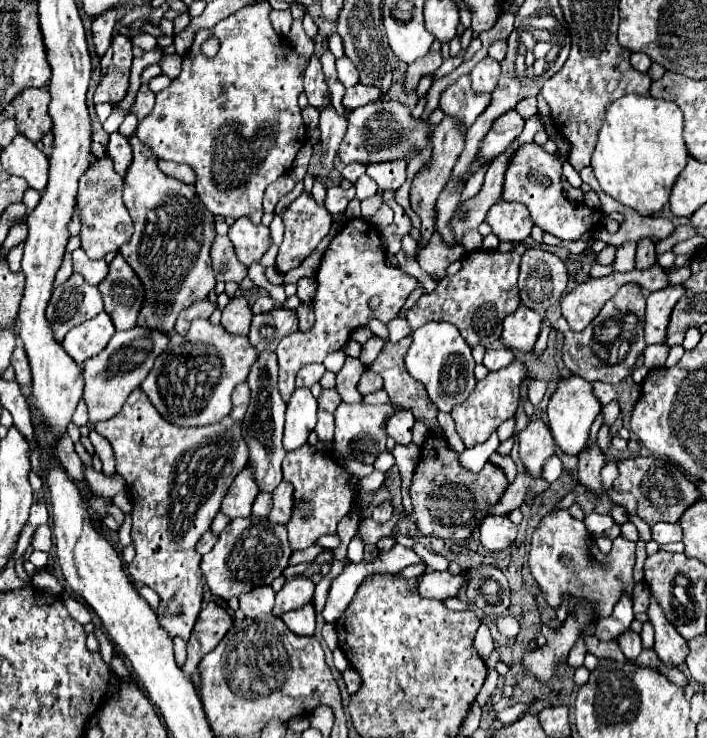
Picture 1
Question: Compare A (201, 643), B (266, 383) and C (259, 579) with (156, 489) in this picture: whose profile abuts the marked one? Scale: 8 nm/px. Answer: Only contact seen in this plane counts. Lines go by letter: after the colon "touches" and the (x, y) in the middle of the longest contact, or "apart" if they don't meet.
A: touches (195, 621)
B: touches (241, 423)
C: touches (201, 571)

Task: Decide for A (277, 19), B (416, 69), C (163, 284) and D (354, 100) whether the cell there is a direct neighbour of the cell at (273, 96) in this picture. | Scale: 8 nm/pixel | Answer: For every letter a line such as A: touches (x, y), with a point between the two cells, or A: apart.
A: touches (274, 28)
B: apart
C: touches (202, 202)
D: apart

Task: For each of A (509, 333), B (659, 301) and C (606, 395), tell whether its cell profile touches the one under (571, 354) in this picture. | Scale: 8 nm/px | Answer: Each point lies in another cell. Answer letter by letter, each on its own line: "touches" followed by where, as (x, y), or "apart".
A: apart
B: touches (644, 322)
C: touches (602, 382)

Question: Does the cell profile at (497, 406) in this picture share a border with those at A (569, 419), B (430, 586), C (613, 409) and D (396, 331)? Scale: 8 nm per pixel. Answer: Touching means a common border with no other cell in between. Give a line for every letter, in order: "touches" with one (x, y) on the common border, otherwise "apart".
A: apart
B: apart
C: apart
D: apart

